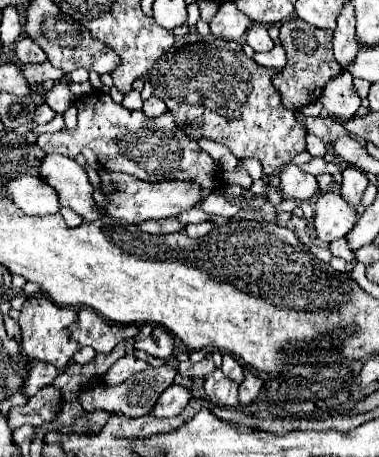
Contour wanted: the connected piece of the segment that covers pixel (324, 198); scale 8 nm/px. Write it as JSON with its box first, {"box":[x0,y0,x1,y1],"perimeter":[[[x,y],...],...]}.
{"box":[315,191,357,243],"perimeter":[[[337,191],[323,193],[315,203],[315,231],[325,243],[345,237],[357,223],[357,209],[351,207]]]}

